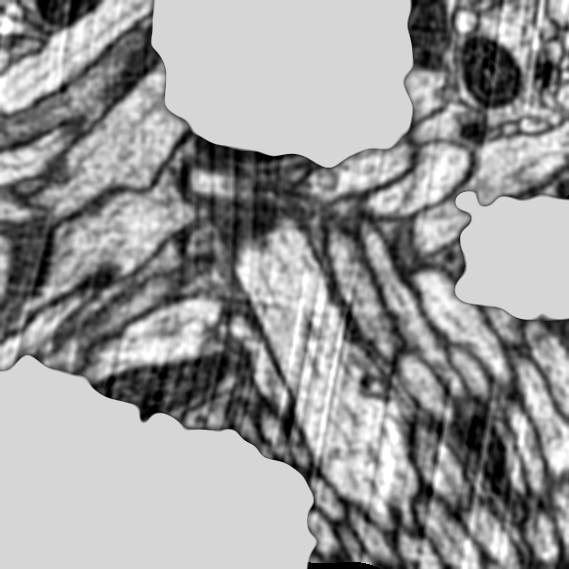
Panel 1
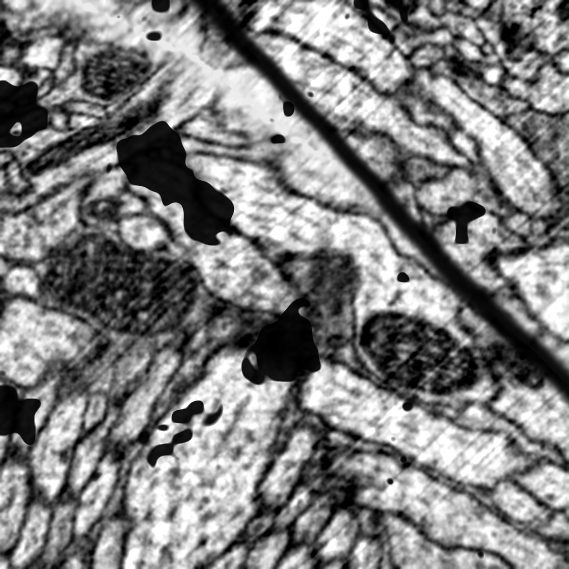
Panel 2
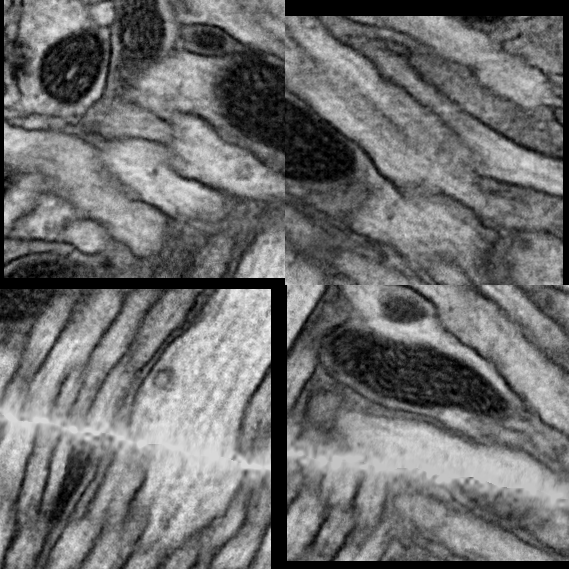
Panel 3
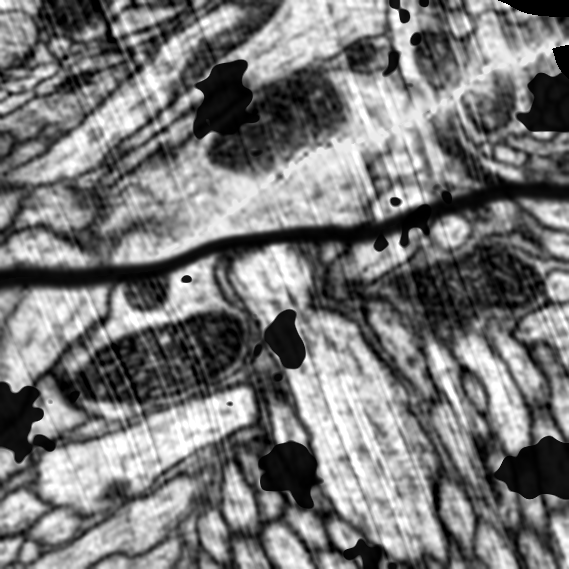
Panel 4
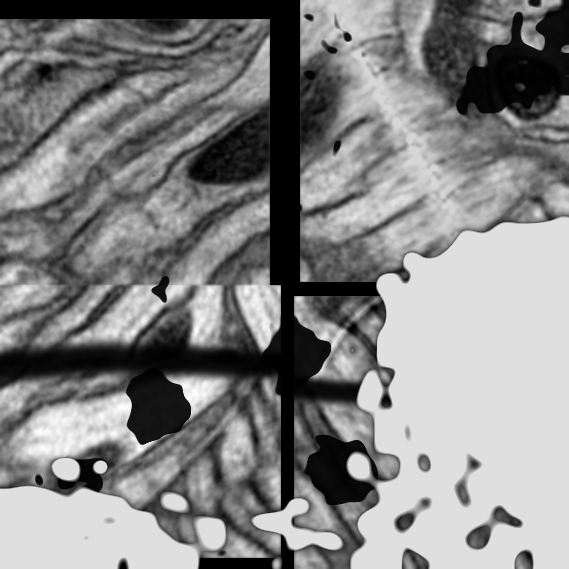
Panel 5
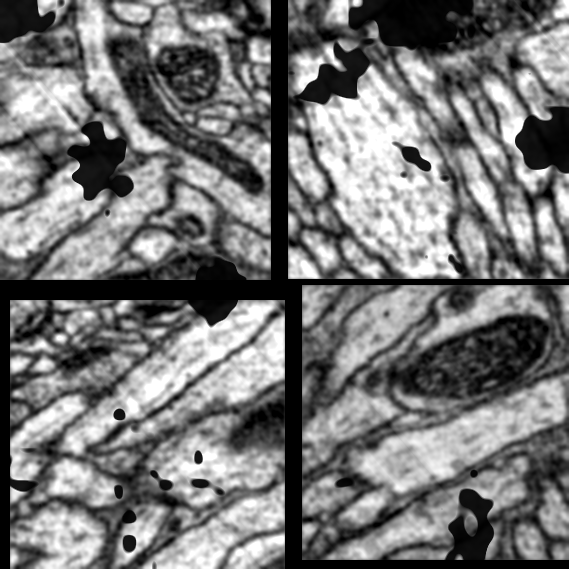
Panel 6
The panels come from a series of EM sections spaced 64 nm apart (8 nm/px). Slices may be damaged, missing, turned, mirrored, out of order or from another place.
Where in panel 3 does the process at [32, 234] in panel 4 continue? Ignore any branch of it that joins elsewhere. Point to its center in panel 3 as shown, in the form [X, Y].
[554, 275]

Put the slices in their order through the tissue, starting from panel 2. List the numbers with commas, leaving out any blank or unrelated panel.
2, 6, 4, 5, 3, 1

